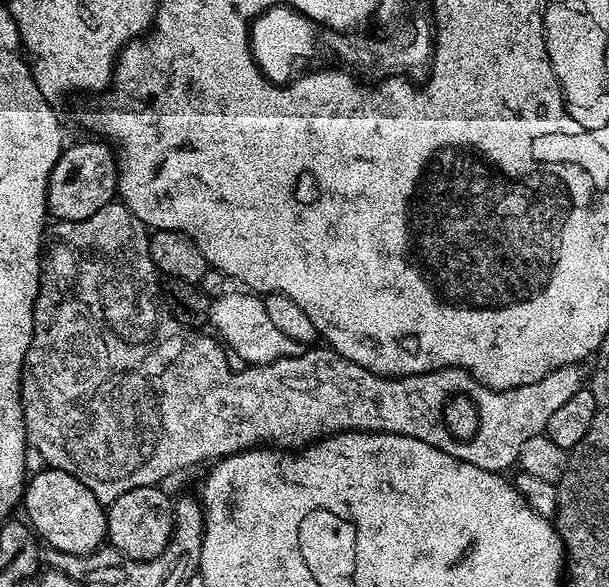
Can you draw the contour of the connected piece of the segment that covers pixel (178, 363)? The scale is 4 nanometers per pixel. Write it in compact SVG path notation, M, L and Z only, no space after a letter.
M113 202L102 206L98 214L90 214L90 218L82 218L82 222L66 222L65 220L53 223L50 235L46 240L46 247L42 252L42 267L40 270L40 293L34 306L34 330L28 353L24 359L24 369L20 375L20 401L24 415L24 435L27 447L38 450L42 454L45 465L58 470L66 470L98 502L110 505L114 498L122 498L135 488L142 486L160 486L167 476L180 472L183 468L192 468L203 460L215 462L236 452L247 452L250 448L261 446L275 446L281 450L299 450L325 436L335 436L338 432L389 432L402 434L410 438L418 438L462 462L470 462L470 466L478 466L482 470L503 473L517 463L520 459L522 446L530 438L544 432L546 422L550 417L569 400L572 395L578 394L580 388L585 387L586 376L579 371L577 365L567 364L550 374L546 378L538 378L538 382L530 382L526 386L511 388L505 392L494 390L473 378L466 368L443 368L437 372L423 372L413 376L379 376L377 372L366 370L358 366L358 362L348 360L342 354L327 346L312 346L294 356L287 356L269 364L254 364L241 367L241 372L235 372L228 361L229 353L225 345L215 335L200 336L199 331L185 328L174 318L168 305L165 285L162 283L162 274L150 256L149 229L123 202Z

